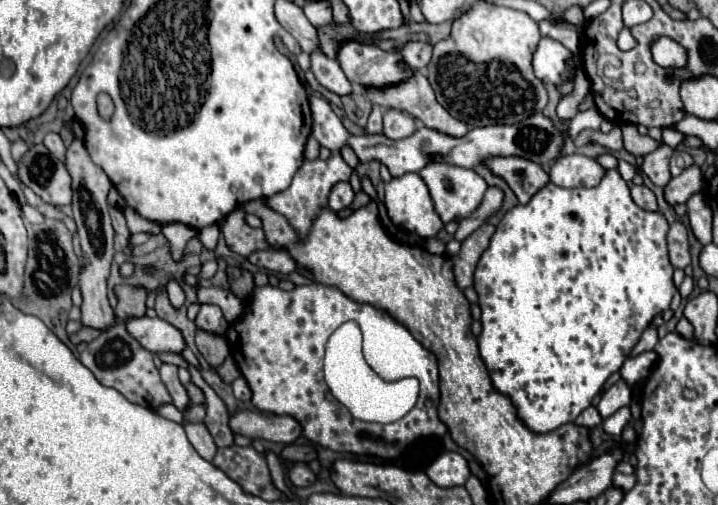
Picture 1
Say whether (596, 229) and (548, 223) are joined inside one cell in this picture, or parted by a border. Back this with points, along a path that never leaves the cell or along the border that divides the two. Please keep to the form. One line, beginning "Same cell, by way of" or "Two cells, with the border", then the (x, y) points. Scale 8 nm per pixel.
Same cell, by way of (593, 218), (570, 207)

